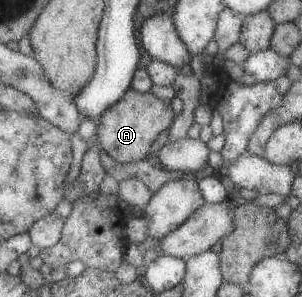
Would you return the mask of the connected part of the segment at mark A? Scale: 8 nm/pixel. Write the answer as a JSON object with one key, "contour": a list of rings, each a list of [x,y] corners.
{"contour":[[[129,87],[121,101],[110,107],[96,122],[97,144],[118,163],[145,160],[150,152],[151,142],[172,125],[174,118],[175,114],[169,101],[158,99],[151,93],[135,92]]]}

